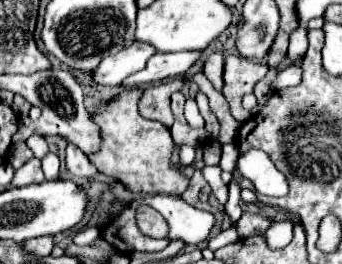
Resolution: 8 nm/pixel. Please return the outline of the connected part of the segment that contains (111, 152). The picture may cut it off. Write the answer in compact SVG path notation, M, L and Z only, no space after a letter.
M143 88L121 90L95 114L91 114L91 120L99 126L103 146L99 152L89 154L89 160L101 174L117 178L135 194L183 194L189 180L183 178L181 170L171 168L171 154L175 148L171 132L167 126L139 114L137 100L141 94Z

